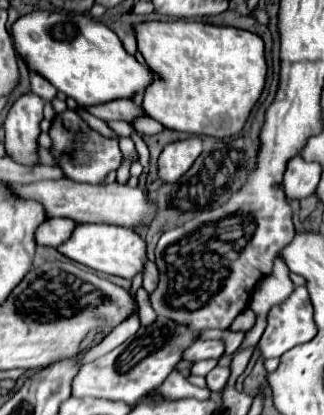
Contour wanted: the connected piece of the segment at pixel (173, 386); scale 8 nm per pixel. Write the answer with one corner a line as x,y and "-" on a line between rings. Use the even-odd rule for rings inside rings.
173,371
157,391
159,391
163,397
167,395
169,399
185,399
185,397
207,399
207,397
211,395
209,389
201,389
201,387
189,383
187,377
183,377
179,371

